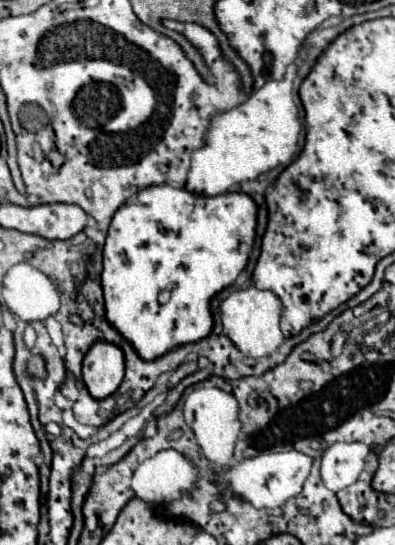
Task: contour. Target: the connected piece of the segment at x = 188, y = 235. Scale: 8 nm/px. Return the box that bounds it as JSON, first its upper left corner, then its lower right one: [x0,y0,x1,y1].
[102,184,258,360]

